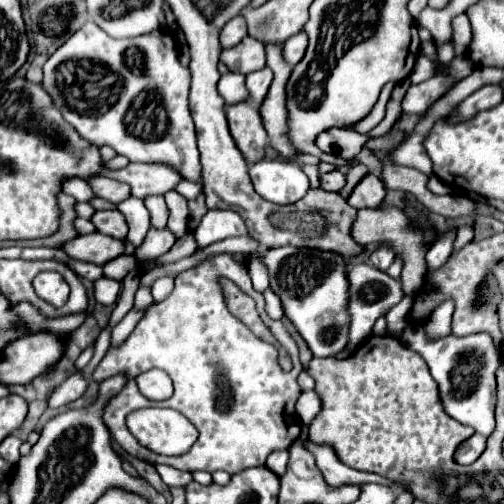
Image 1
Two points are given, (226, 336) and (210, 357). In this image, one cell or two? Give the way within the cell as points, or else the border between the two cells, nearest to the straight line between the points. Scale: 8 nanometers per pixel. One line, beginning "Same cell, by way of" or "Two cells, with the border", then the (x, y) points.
Same cell, by way of (232, 354)

